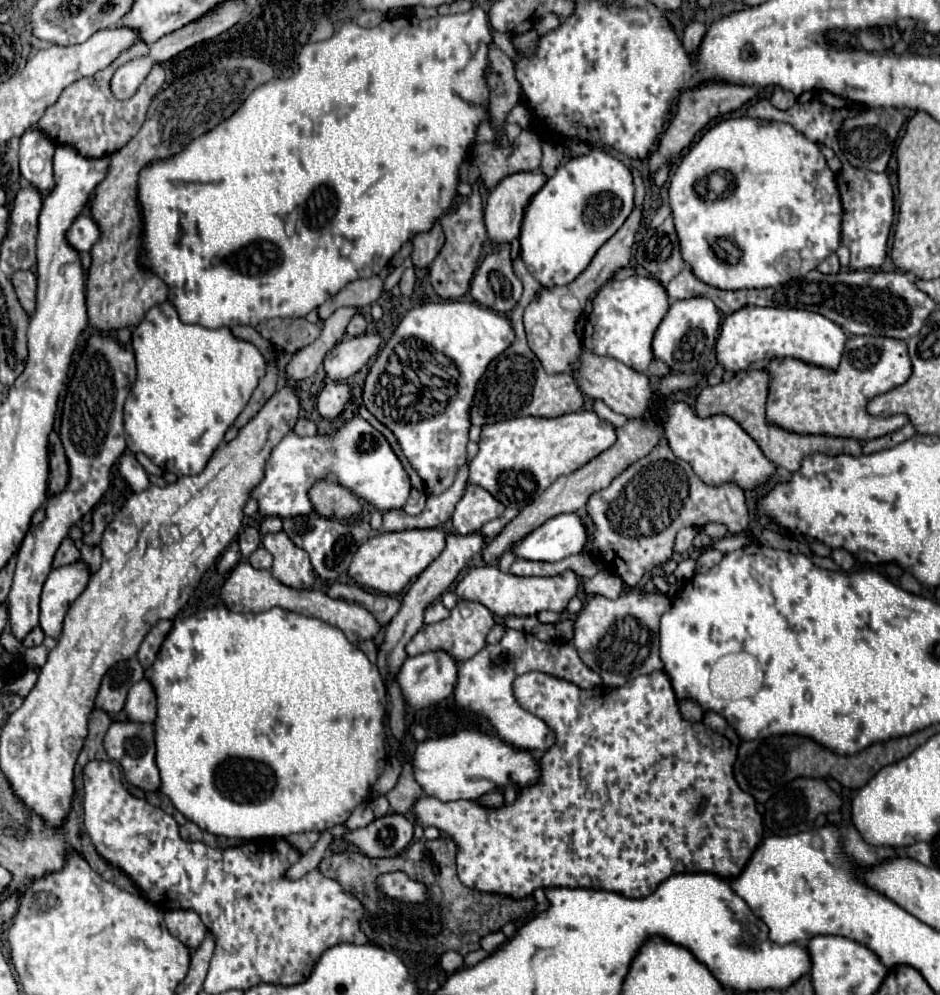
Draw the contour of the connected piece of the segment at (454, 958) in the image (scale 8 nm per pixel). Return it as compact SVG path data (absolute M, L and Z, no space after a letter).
M448 951L448 953L444 953L444 955L442 955L440 965L442 965L442 969L444 969L444 971L454 973L454 971L458 971L458 969L462 969L462 967L464 967L464 959L462 959L456 951Z

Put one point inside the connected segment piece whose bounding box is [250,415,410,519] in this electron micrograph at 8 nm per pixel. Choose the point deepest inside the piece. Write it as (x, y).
(355, 454)

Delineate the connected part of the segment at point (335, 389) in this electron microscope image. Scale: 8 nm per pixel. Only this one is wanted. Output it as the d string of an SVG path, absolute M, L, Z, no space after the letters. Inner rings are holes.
M326 383L318 397L318 411L322 417L332 419L342 413L342 407L350 401L352 389L346 383Z

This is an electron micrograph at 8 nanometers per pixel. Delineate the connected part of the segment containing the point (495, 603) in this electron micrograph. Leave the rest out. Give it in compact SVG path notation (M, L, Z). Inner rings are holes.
M482 565L470 569L470 573L456 585L456 595L468 601L478 601L498 617L508 615L538 615L540 611L566 611L568 601L578 591L578 579L574 571L564 571L558 577L514 577L502 573L494 565Z

